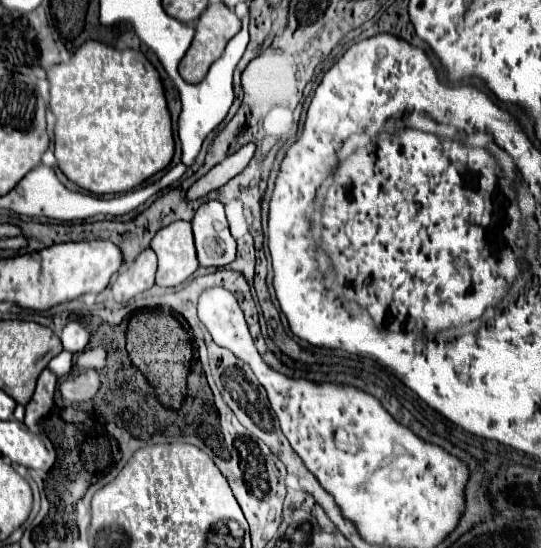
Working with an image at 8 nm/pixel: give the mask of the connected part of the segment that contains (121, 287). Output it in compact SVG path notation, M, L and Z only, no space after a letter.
M145 249L141 251L141 255L137 255L137 259L121 269L111 285L113 297L115 301L129 301L131 297L151 289L155 285L155 271L157 271L157 257L153 253L153 249Z

